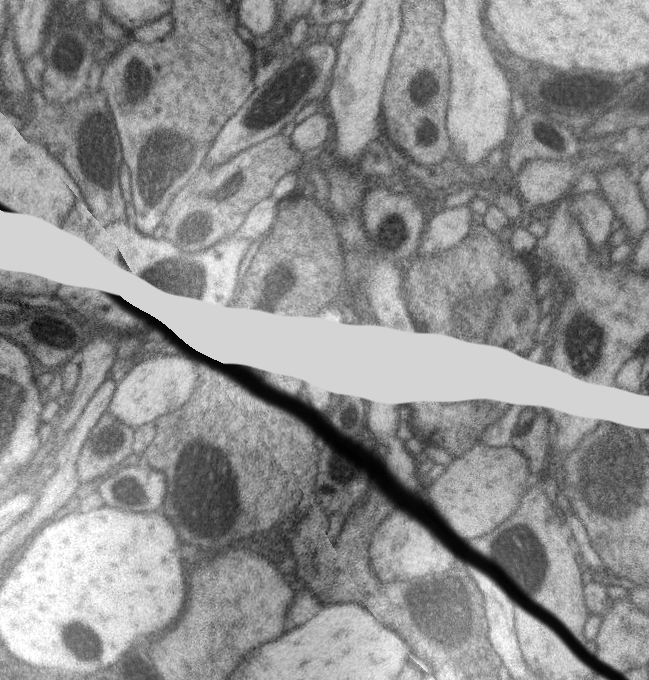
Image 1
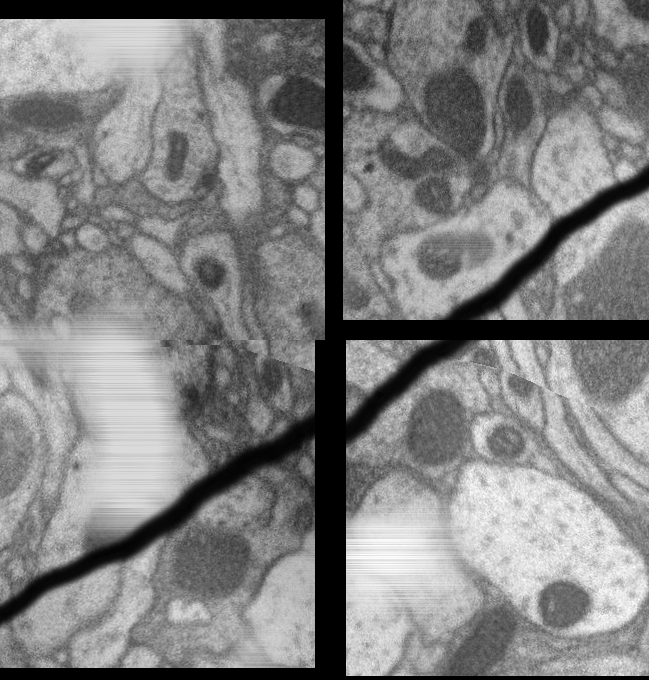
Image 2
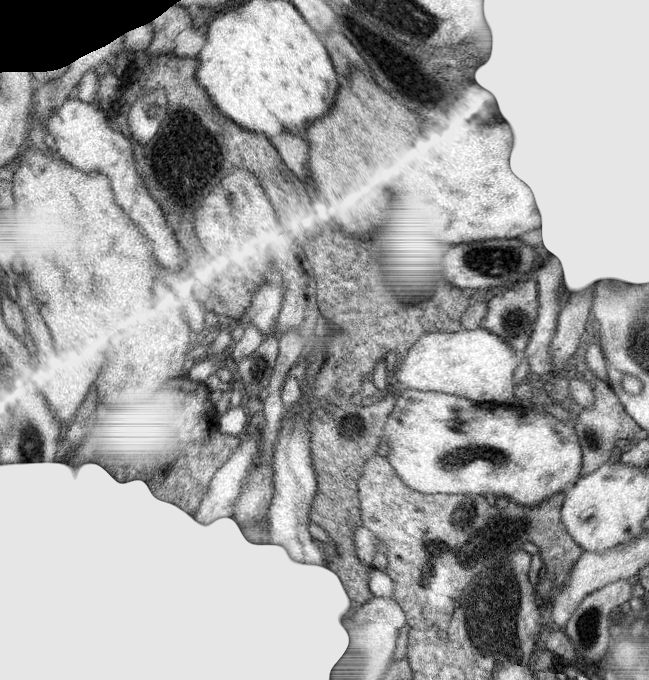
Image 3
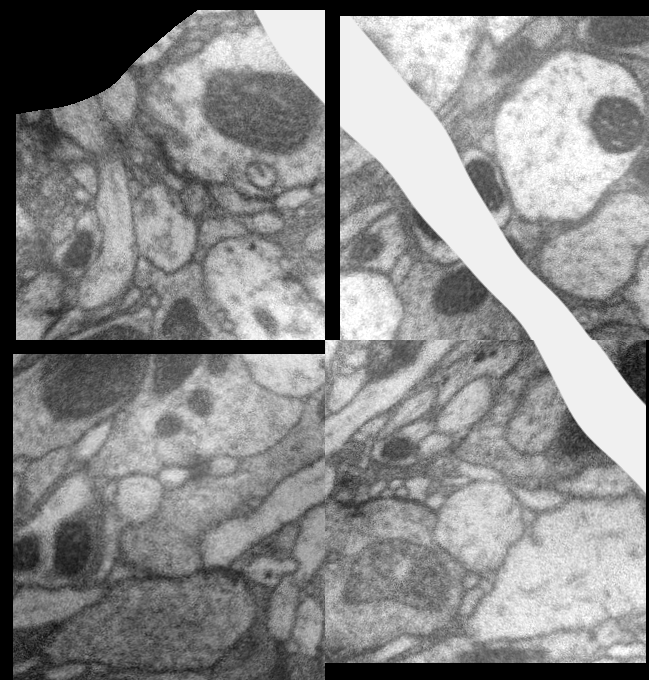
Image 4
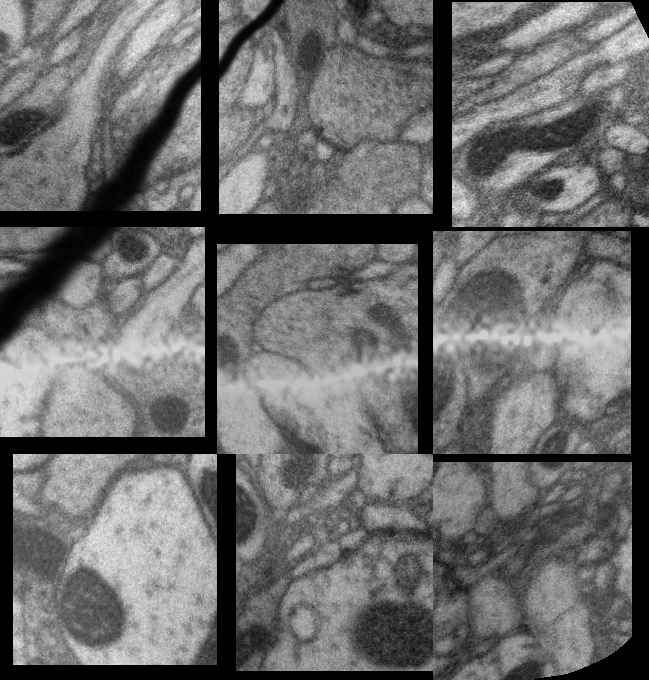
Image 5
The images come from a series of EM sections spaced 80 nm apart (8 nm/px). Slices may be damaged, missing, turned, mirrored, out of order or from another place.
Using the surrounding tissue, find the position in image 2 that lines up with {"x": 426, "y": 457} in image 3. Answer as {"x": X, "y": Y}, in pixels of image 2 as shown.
{"x": 420, "y": 271}

